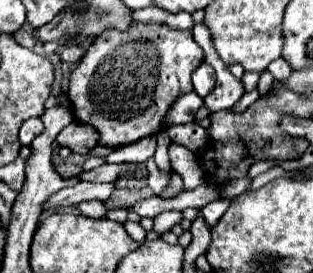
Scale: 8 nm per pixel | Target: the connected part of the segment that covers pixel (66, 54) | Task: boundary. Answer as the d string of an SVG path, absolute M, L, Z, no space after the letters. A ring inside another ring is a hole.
M67 45L61 51L61 61L65 61L65 63L77 63L81 57L83 57L83 49L77 45Z

